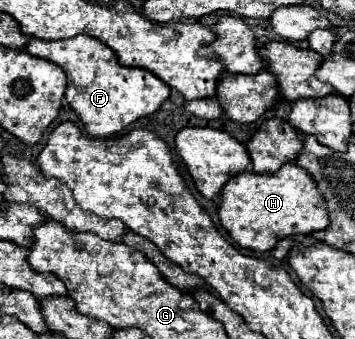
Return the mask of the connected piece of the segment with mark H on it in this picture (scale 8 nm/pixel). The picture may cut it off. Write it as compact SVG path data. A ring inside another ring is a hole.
M285 163L275 173L251 173L243 171L229 179L219 193L221 205L217 209L223 229L245 249L271 251L279 239L289 235L307 235L329 227L325 199L317 191L311 175L293 165Z

